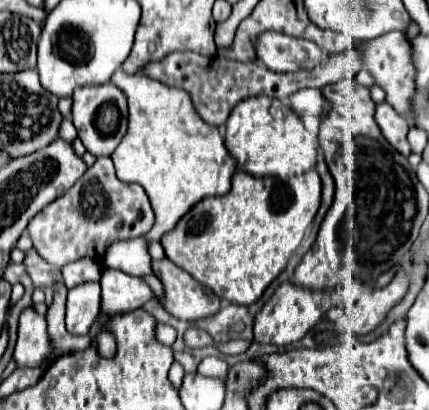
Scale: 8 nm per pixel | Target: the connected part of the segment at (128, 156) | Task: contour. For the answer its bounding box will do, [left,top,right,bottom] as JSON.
[103,70,235,276]

